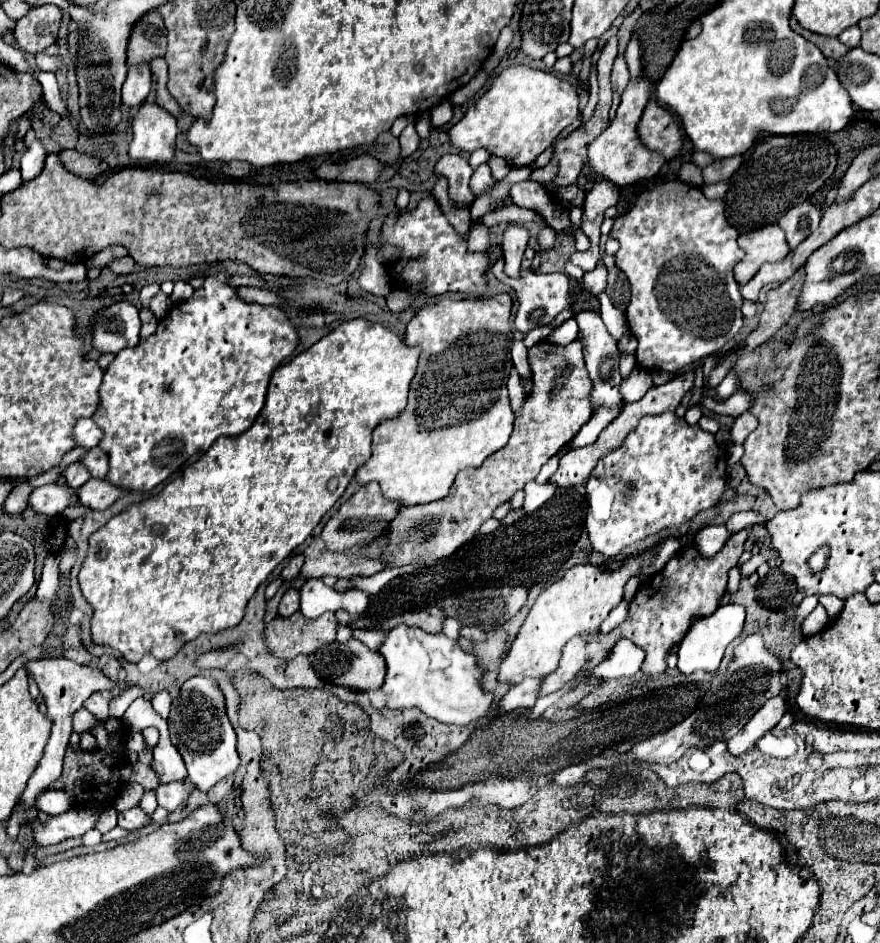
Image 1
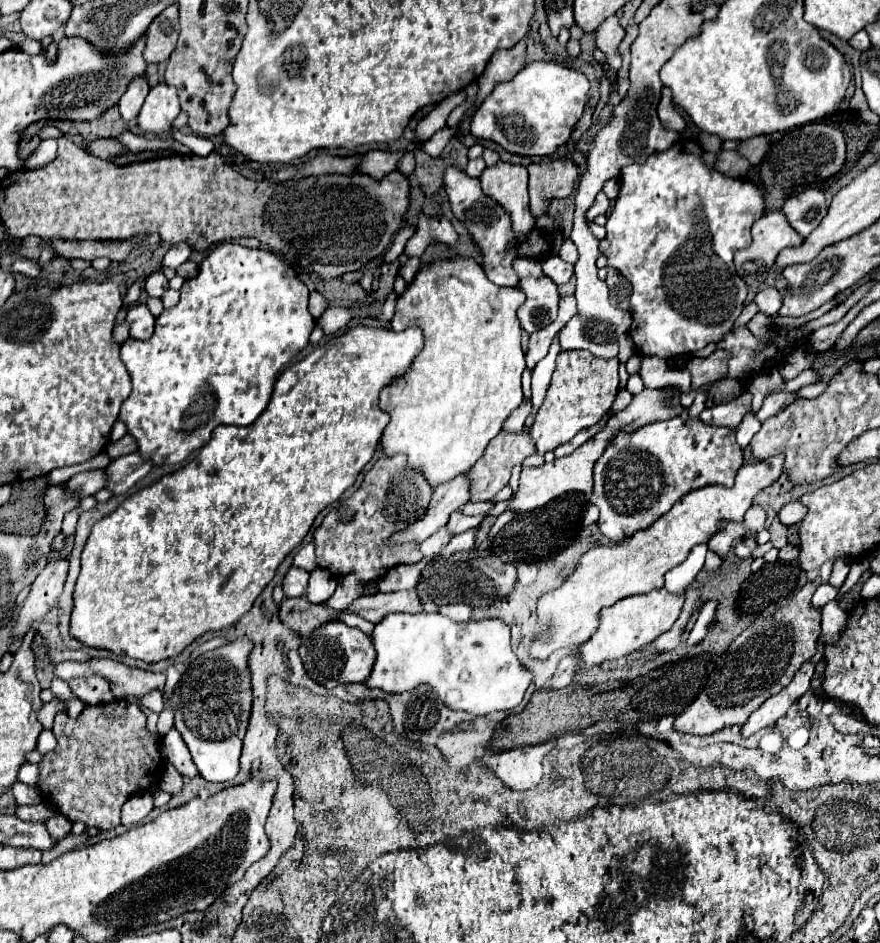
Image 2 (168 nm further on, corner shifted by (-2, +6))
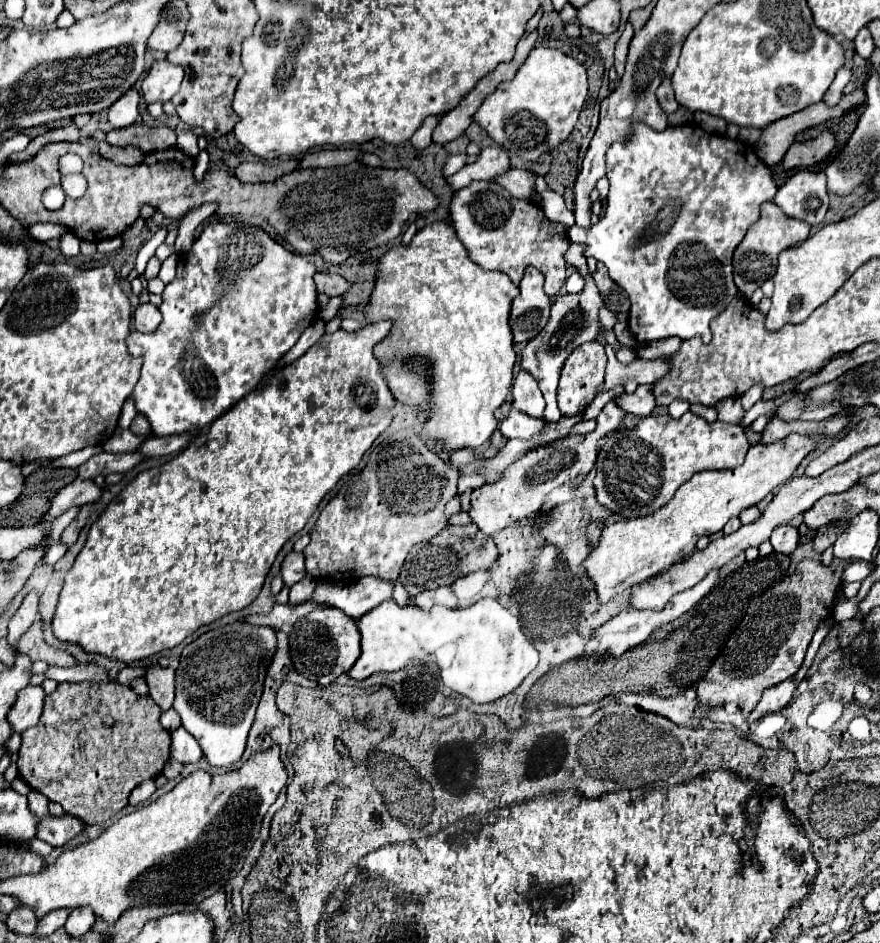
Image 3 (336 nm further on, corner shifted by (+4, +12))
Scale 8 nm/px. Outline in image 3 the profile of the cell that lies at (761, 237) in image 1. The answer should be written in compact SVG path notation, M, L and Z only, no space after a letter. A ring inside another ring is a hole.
M773 201L763 203L759 223L749 227L745 239L741 241L741 245L733 253L733 279L735 279L737 289L745 297L751 297L755 293L755 289L759 289L765 281L773 279L775 267L777 267L777 255L783 249L789 249L789 247L803 243L809 237L809 231L811 231L809 223L795 221L795 219L787 217Z

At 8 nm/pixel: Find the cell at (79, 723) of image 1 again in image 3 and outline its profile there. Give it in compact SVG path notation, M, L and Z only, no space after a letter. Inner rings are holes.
M29 685L27 689L21 689L17 695L17 701L13 703L7 721L11 723L15 733L23 733L25 729L33 727L43 711L43 699L45 693L41 687L33 687Z

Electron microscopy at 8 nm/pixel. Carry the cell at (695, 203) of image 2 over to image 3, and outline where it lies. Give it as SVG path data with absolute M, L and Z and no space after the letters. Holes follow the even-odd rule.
M631 123L631 135L625 137L619 143L613 143L607 151L607 179L611 183L609 195L607 195L607 209L605 215L599 219L599 223L583 229L579 225L573 225L569 229L569 239L571 243L581 243L585 245L585 255L599 259L607 271L609 277L627 291L631 299L631 311L629 311L629 329L635 335L637 343L647 343L647 341L657 341L657 339L667 339L667 337L679 337L679 339L691 339L691 337L701 337L703 343L711 341L711 331L709 323L713 317L717 317L729 303L731 299L739 293L735 283L733 283L733 271L731 271L731 257L735 247L743 241L747 229L759 219L761 215L761 205L765 201L771 201L777 193L777 183L773 179L773 173L769 167L757 157L755 147L749 143L743 143L739 139L729 139L729 137L719 137L715 133L707 133L699 125L669 125L665 131L655 131L645 123Z

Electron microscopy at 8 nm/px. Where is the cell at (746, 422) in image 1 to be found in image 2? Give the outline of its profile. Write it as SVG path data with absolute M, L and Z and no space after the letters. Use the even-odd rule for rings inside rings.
M781 391L781 393L771 393L771 395L765 397L761 409L759 409L755 415L759 417L759 421L765 421L765 419L777 415L781 409L785 409L793 399L795 399L795 393L785 393L785 391Z

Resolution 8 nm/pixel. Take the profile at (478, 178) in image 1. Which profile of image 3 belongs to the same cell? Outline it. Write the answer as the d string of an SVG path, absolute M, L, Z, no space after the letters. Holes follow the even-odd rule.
M453 155L453 157L449 157L449 159L445 161L445 165L443 165L443 175L453 175L453 173L457 173L459 169L463 169L465 157L467 157L467 155Z

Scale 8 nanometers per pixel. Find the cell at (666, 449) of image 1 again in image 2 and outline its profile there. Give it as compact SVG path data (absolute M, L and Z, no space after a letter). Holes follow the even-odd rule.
M673 417L669 421L649 423L641 429L635 429L633 433L619 433L595 463L595 487L589 501L601 511L597 521L599 531L613 543L625 541L635 531L647 529L655 519L661 517L661 513L667 513L679 501L681 495L717 483L733 487L733 479L741 463L743 451L735 441L735 429L705 425L701 419L683 421L681 417Z

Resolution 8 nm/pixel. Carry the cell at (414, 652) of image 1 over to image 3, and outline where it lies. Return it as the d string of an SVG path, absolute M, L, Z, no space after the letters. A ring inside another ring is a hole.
M483 597L467 609L449 609L437 605L431 611L421 611L419 607L411 605L399 607L393 599L389 599L387 603L381 603L379 607L367 611L367 615L357 621L357 627L361 633L361 655L347 673L355 681L363 681L373 673L399 671L407 665L407 661L421 659L425 663L437 663L441 667L441 679L445 687L469 697L473 703L491 703L515 691L539 661L539 653L533 647L533 641L523 633L519 619L491 597Z

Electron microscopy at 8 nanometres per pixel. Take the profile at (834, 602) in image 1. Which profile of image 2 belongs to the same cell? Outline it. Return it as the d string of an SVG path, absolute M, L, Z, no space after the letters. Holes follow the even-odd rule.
M837 561L837 563L833 565L833 573L831 573L831 577L829 577L829 583L831 583L835 589L839 589L839 587L843 585L847 573L849 573L849 561Z

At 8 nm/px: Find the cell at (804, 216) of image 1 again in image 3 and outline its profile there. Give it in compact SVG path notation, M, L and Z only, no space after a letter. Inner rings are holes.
M809 169L797 171L775 195L775 203L785 215L793 219L807 221L809 225L819 225L827 213L827 177L823 171L815 173Z

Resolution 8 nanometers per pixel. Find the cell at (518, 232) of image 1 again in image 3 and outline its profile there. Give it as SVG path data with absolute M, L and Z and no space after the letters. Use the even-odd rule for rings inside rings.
M491 143L489 147L481 149L481 155L473 165L465 165L461 171L447 177L445 181L447 185L451 185L451 189L461 189L461 187L467 187L471 181L493 181L509 167L511 163L509 163L507 151L497 143Z

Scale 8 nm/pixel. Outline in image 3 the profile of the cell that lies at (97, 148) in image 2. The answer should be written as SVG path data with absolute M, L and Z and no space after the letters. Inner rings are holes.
M133 123L125 129L113 129L107 133L107 143L117 147L139 147L143 153L163 151L167 147L175 147L175 131L167 125L163 127L149 127L143 123Z

